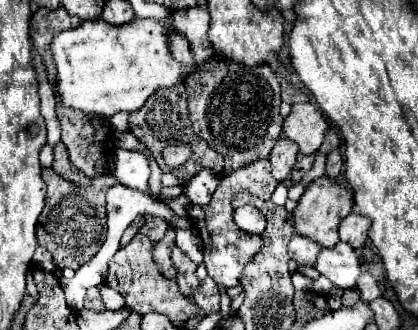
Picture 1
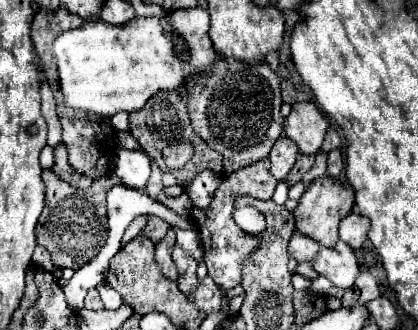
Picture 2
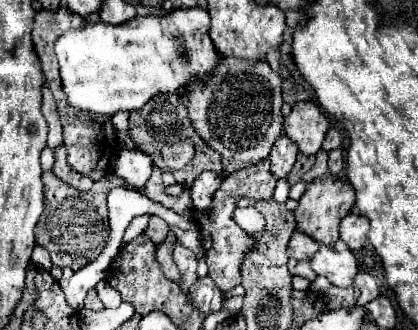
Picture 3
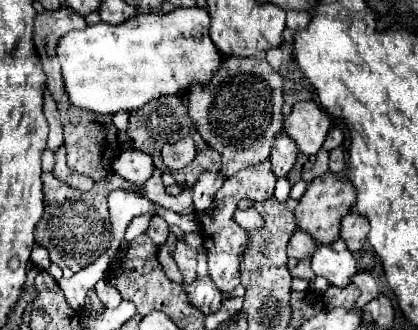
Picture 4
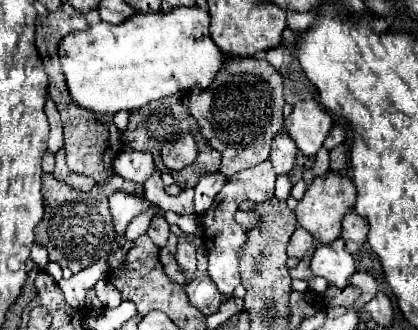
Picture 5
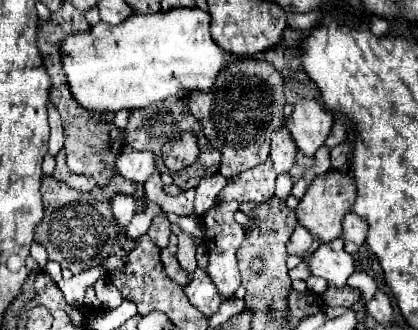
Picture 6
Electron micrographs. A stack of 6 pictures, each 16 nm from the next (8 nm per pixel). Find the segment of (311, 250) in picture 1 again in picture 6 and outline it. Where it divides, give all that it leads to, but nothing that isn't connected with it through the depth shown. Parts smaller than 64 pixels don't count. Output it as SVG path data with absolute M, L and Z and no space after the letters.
M296 226L294 234L290 236L290 242L288 242L288 254L296 254L296 256L308 256L310 250L312 250L312 234L304 228L304 226Z

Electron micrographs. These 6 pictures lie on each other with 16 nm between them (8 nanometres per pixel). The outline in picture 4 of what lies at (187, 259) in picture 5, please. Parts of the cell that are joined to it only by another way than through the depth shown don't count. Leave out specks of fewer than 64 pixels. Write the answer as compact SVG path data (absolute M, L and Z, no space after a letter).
M182 238L176 244L176 252L174 252L174 260L180 268L180 272L184 272L184 286L192 284L196 278L196 250L190 248Z

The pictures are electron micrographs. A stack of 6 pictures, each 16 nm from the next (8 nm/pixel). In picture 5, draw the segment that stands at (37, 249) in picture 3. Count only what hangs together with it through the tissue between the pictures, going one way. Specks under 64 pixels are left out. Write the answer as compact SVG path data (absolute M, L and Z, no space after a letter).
M32 244L32 260L44 270L44 264L48 264L48 254L46 254L46 248L40 246L40 244Z

